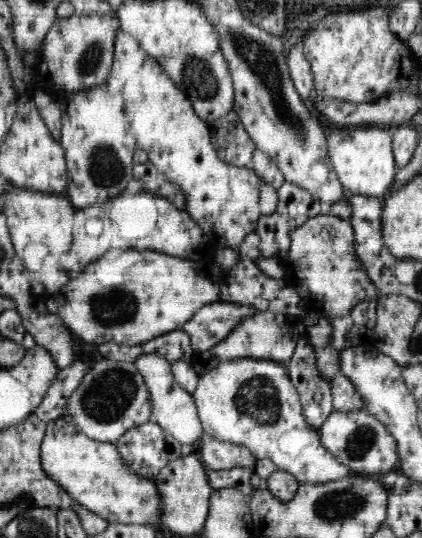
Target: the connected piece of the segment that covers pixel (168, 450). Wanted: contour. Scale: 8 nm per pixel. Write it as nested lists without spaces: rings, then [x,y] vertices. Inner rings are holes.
[[[153,420],[130,428],[116,440],[117,450],[130,471],[143,478],[154,478],[170,462],[181,458],[181,445]]]

